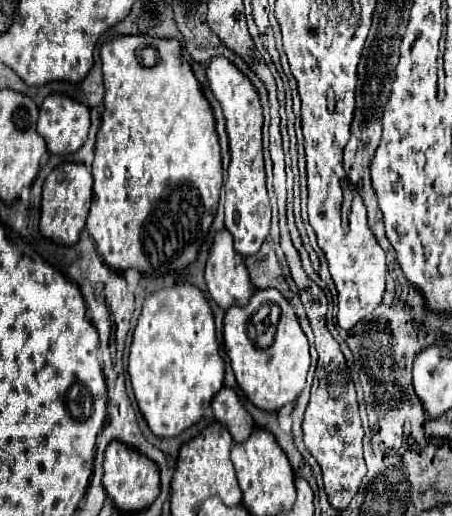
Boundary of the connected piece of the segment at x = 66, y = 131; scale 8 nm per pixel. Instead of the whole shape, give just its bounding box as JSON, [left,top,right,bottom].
[38,95,90,155]

